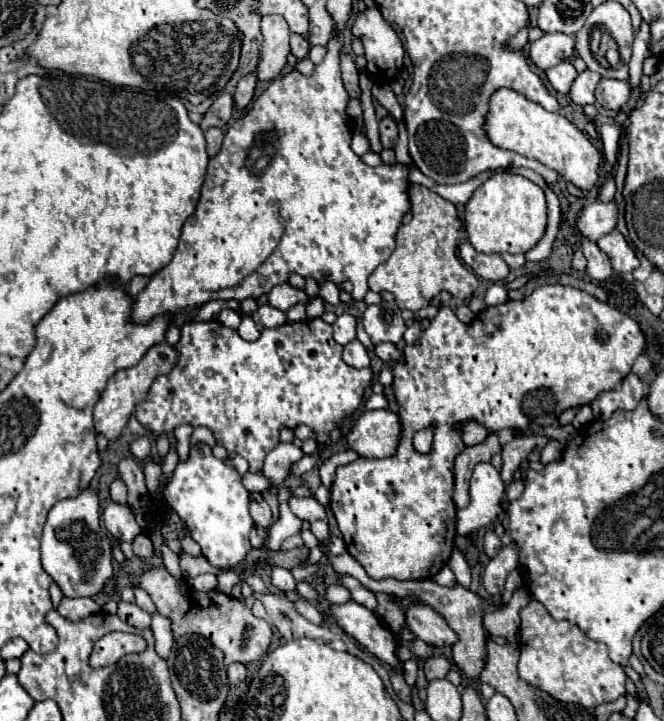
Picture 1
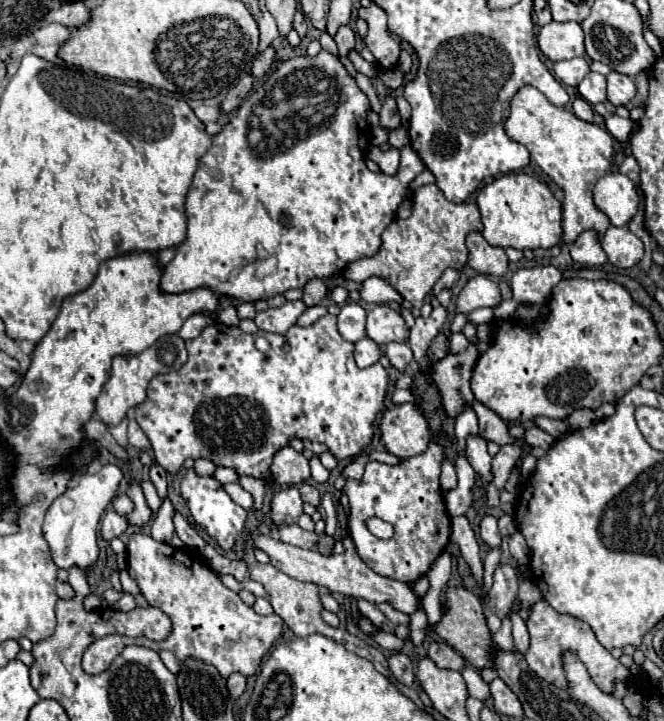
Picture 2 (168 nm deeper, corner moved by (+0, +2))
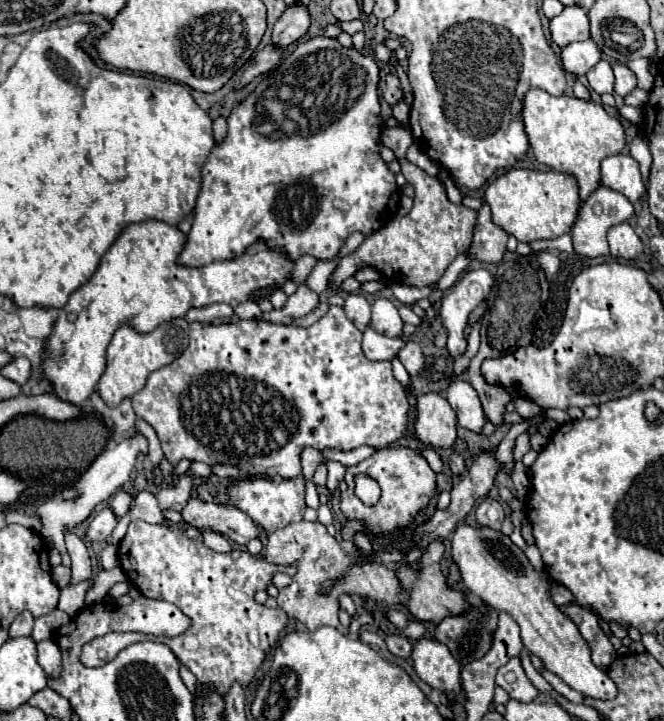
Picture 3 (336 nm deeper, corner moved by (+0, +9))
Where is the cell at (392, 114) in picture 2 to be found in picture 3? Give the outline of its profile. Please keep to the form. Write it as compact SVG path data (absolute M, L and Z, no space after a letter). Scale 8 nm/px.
M388 74L388 76L386 76L382 96L386 98L386 102L388 102L390 106L394 106L396 102L400 102L400 100L404 98L402 88L400 88L400 80L398 80L398 76L396 76L396 74Z

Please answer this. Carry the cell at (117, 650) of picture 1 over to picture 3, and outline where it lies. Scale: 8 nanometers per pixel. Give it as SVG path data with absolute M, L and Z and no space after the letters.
M166 518L162 524L148 524L144 520L130 522L118 550L124 574L144 596L176 604L192 620L192 626L176 638L136 632L110 632L94 638L84 646L80 656L86 666L100 666L114 660L120 650L134 642L152 640L170 646L176 658L196 676L196 680L202 686L214 686L220 696L226 696L234 682L248 686L254 680L256 670L278 642L282 628L288 624L284 610L258 604L254 594L258 590L266 590L276 572L286 572L292 576L296 566L272 564L240 550L218 554L202 540L202 532L194 526L174 524Z

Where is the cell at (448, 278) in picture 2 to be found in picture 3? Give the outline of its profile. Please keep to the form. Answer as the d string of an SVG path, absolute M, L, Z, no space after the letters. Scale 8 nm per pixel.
M484 202L478 210L478 218L474 224L474 240L470 246L470 256L482 262L500 262L506 252L508 232L492 222L490 206Z

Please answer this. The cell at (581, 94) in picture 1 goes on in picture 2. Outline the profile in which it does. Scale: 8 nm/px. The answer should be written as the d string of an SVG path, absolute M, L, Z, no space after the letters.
M588 73L578 85L578 93L592 105L604 103L606 101L606 77L600 73Z

